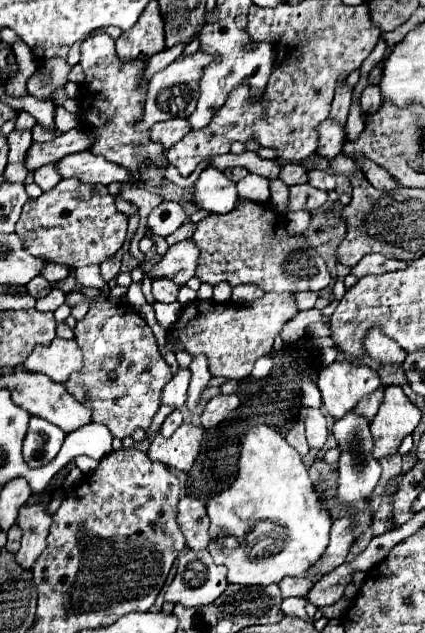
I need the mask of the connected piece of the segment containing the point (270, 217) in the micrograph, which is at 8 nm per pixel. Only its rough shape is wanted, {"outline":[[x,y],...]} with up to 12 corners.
{"outline":[[239,200],[191,236],[209,286],[321,292],[331,276],[277,210]]}

